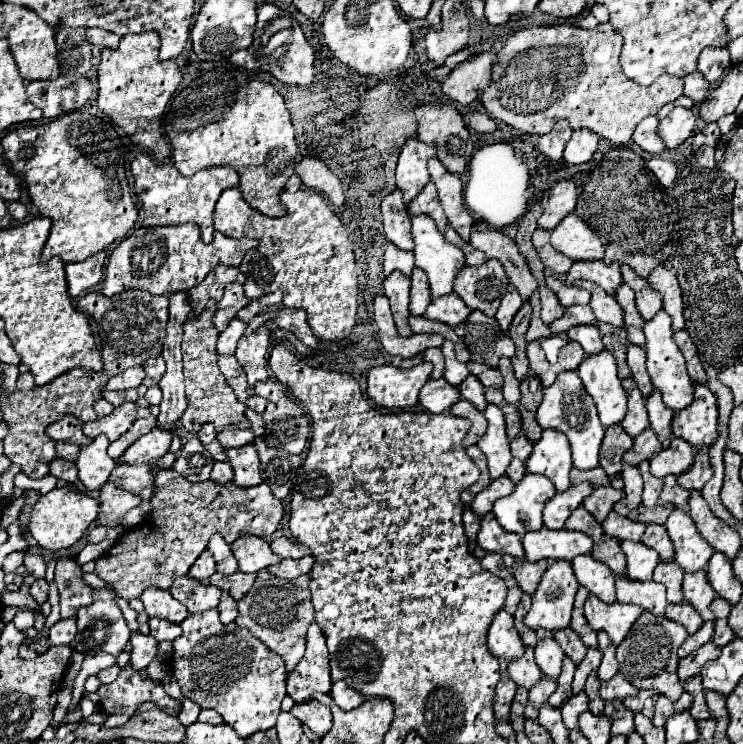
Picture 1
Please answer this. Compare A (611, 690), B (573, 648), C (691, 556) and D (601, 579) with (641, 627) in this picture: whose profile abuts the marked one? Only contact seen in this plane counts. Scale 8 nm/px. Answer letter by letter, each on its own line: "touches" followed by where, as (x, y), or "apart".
A: touches (628, 680)
B: apart
C: apart
D: apart

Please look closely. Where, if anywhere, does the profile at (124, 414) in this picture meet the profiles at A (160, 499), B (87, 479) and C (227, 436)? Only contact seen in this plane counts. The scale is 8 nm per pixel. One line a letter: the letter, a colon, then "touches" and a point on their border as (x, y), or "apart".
A: apart
B: touches (102, 434)
C: apart

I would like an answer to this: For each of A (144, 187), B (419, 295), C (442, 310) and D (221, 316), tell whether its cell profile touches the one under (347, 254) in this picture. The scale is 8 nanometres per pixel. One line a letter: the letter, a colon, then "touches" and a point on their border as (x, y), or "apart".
A: touches (215, 205)
B: apart
C: apart
D: touches (245, 293)

